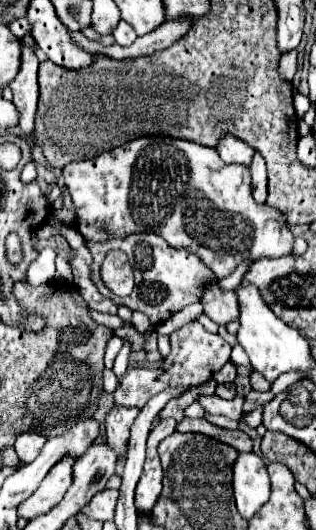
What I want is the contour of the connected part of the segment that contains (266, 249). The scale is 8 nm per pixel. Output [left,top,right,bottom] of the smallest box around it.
[63,135,295,279]

